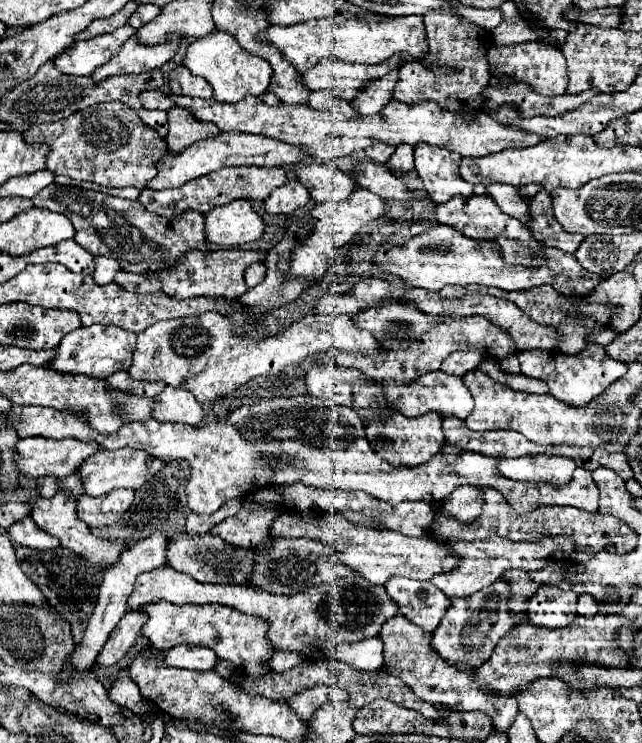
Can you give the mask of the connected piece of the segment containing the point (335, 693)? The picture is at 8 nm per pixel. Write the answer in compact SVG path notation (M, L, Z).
M316 686L310 690L304 690L302 694L296 694L288 704L292 710L306 722L314 718L314 712L324 704L324 702L348 702L350 696L346 690L332 688L332 686Z

